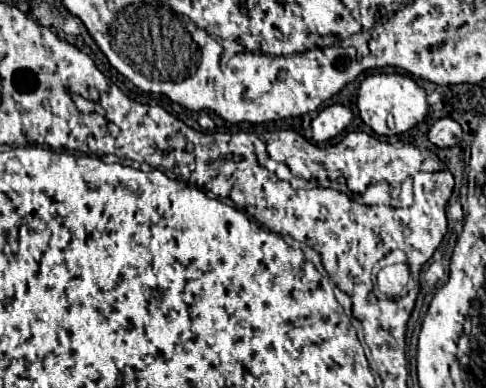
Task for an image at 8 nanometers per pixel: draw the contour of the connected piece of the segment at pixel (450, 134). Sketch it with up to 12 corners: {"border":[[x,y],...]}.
{"border":[[451,117],[435,121],[429,141],[437,147],[461,143],[463,129]]}

